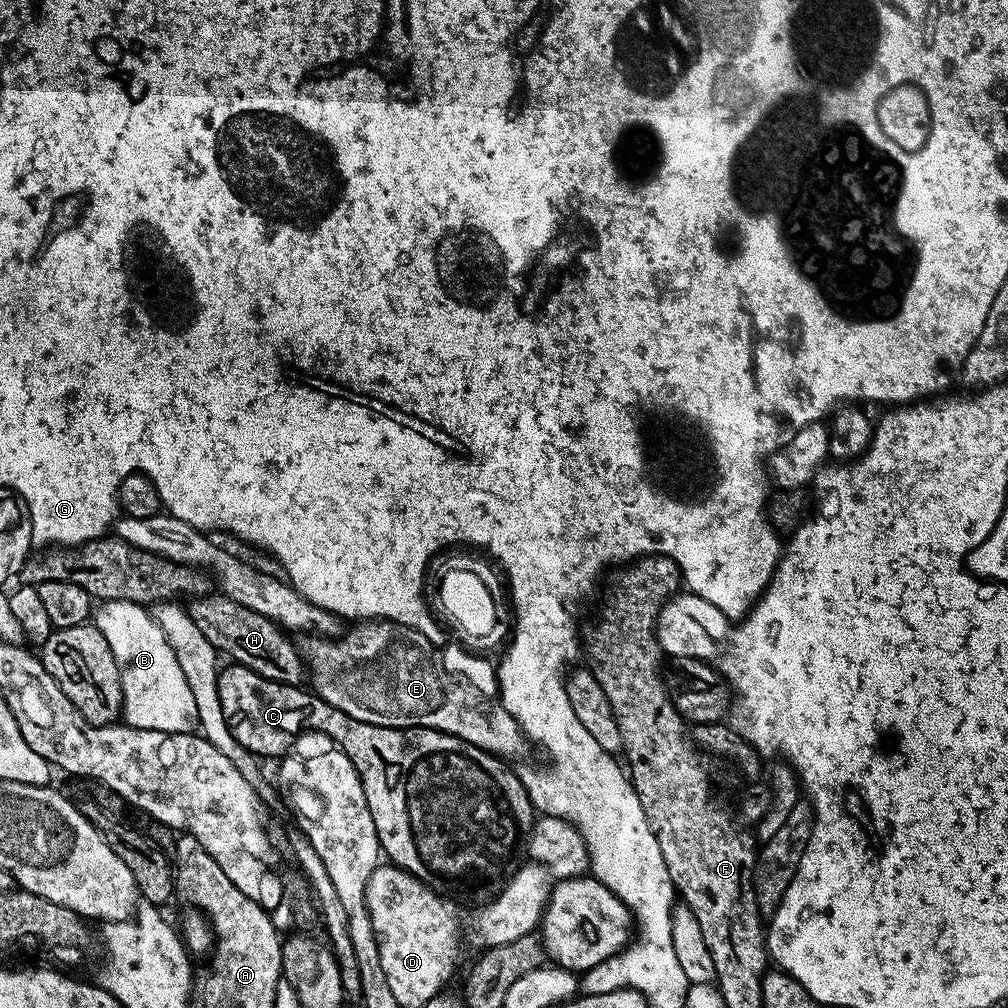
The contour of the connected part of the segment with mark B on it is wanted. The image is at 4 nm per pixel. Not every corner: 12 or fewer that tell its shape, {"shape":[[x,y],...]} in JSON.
{"shape":[[95,605],[123,723],[192,732],[194,693],[153,613]]}

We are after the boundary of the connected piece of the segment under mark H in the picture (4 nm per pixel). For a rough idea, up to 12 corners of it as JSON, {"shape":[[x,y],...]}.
{"shape":[[223,594],[186,610],[229,661],[279,684],[305,683],[289,633]]}

